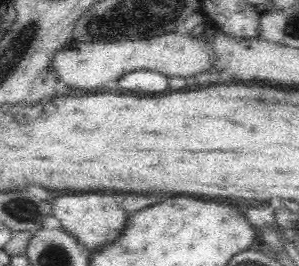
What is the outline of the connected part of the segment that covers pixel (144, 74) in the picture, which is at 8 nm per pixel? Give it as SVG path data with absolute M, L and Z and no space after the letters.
M135 69L119 75L115 79L119 89L133 91L133 93L161 93L168 87L168 77L150 69Z

